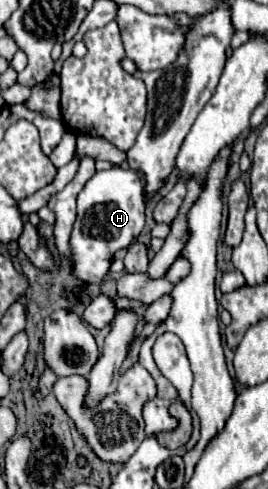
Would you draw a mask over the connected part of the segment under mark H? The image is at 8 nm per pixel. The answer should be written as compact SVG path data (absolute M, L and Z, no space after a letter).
M110 167L106 171L96 171L92 179L84 185L78 195L76 223L72 227L72 277L82 283L100 285L104 275L110 269L112 255L134 243L144 227L144 199L140 177L132 169Z

